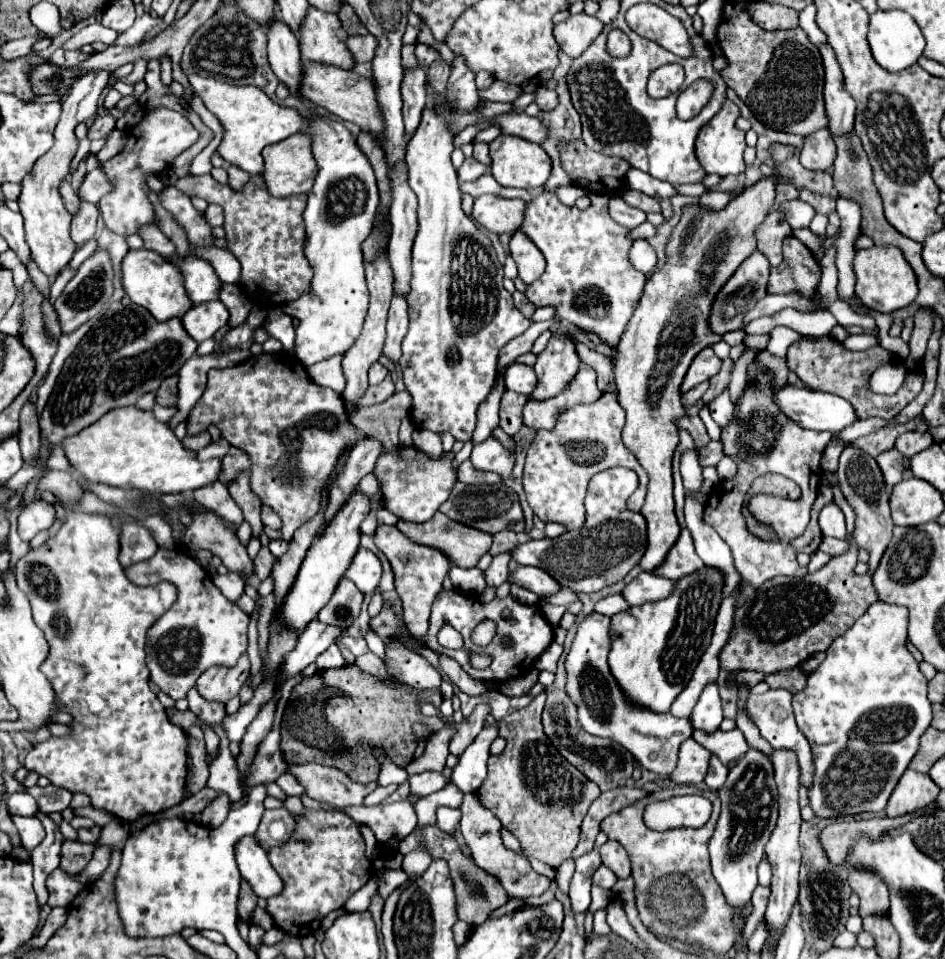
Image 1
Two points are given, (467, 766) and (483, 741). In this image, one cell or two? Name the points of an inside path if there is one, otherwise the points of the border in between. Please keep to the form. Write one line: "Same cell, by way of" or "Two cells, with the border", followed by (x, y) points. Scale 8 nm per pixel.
Same cell, by way of (474, 754)

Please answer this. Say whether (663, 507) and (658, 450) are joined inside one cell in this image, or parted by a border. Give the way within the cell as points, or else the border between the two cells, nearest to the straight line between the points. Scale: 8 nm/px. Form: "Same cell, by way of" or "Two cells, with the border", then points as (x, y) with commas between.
Same cell, by way of (659, 479)

